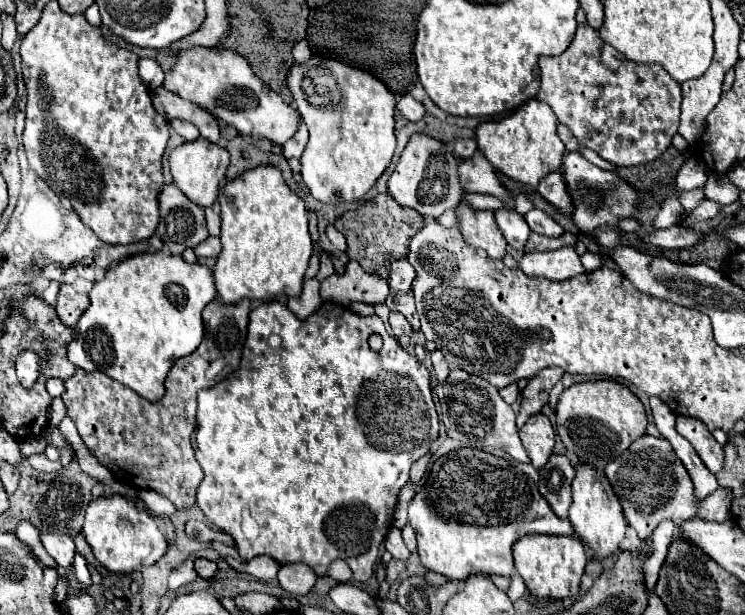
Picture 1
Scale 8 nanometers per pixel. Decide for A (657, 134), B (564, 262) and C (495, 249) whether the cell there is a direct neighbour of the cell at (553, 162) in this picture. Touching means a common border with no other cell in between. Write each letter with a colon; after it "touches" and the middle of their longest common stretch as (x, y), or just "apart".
A: touches (550, 108)
B: apart
C: apart

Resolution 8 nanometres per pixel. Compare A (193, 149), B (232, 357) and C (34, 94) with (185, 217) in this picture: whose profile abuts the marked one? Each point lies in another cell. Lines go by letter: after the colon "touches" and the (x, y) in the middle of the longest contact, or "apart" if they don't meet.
A: touches (187, 196)
B: apart
C: touches (158, 209)

